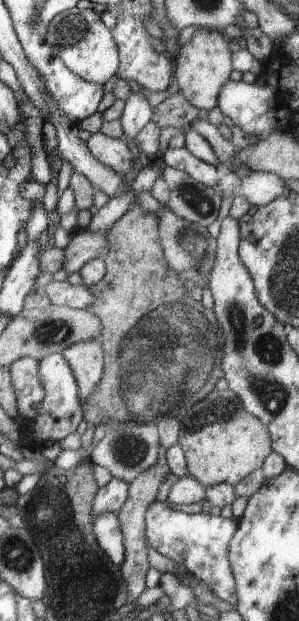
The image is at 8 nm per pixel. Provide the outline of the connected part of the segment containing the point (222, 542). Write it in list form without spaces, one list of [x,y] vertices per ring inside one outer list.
[[[156,500],[148,505],[144,517],[146,543],[168,557],[171,563],[180,564],[187,573],[202,580],[220,600],[237,605],[237,581],[230,565],[229,547],[237,531],[238,520],[224,518],[217,512],[187,514],[172,510],[170,504],[169,501],[162,504]]]

